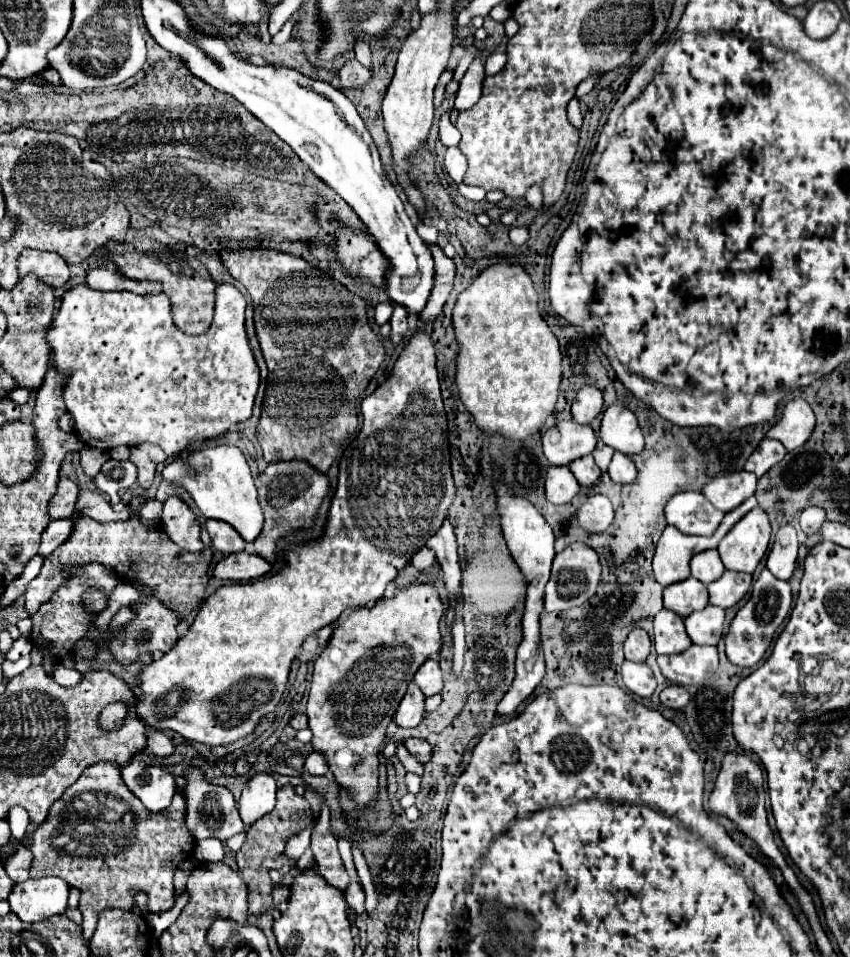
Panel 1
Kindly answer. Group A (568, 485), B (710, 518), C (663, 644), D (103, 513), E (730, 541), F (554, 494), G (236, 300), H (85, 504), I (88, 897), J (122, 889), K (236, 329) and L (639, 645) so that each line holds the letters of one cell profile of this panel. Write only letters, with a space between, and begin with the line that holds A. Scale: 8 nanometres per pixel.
A F
B
C
D H
E
G K
I J
L

